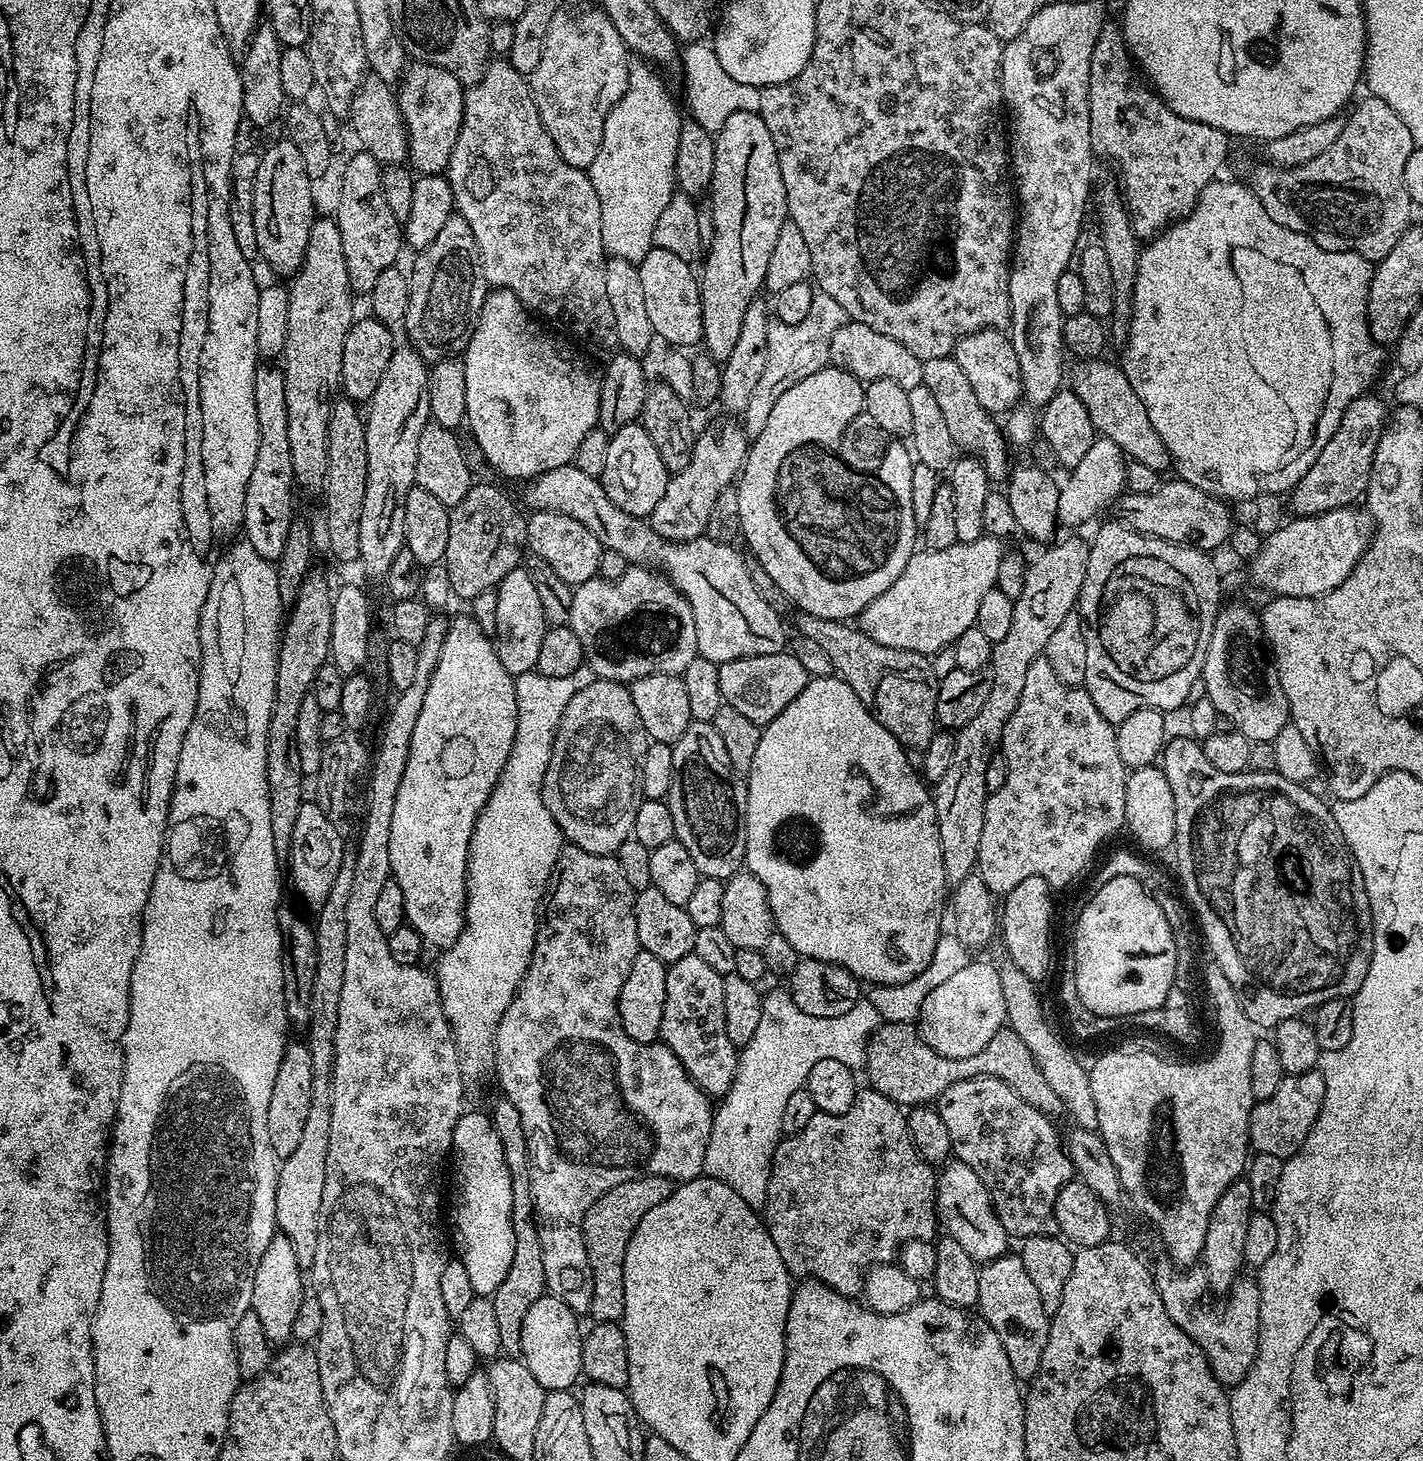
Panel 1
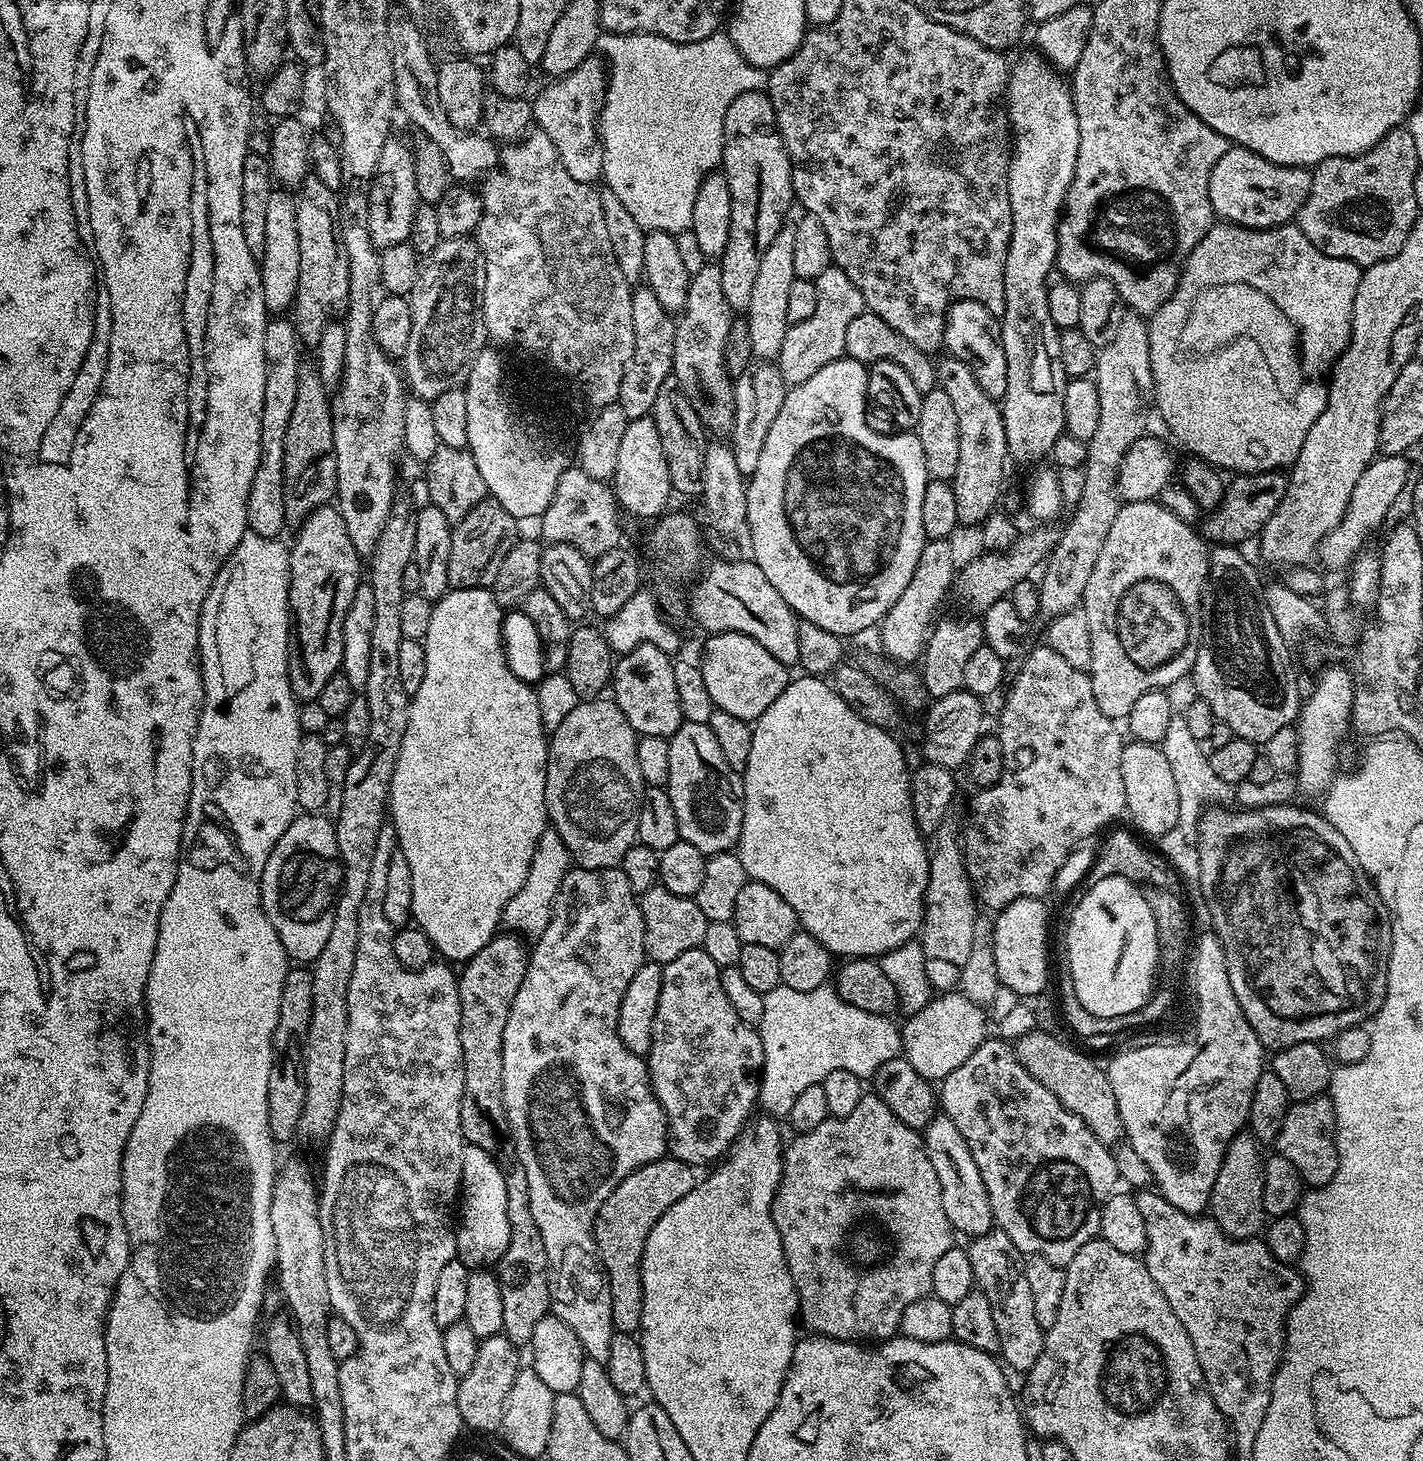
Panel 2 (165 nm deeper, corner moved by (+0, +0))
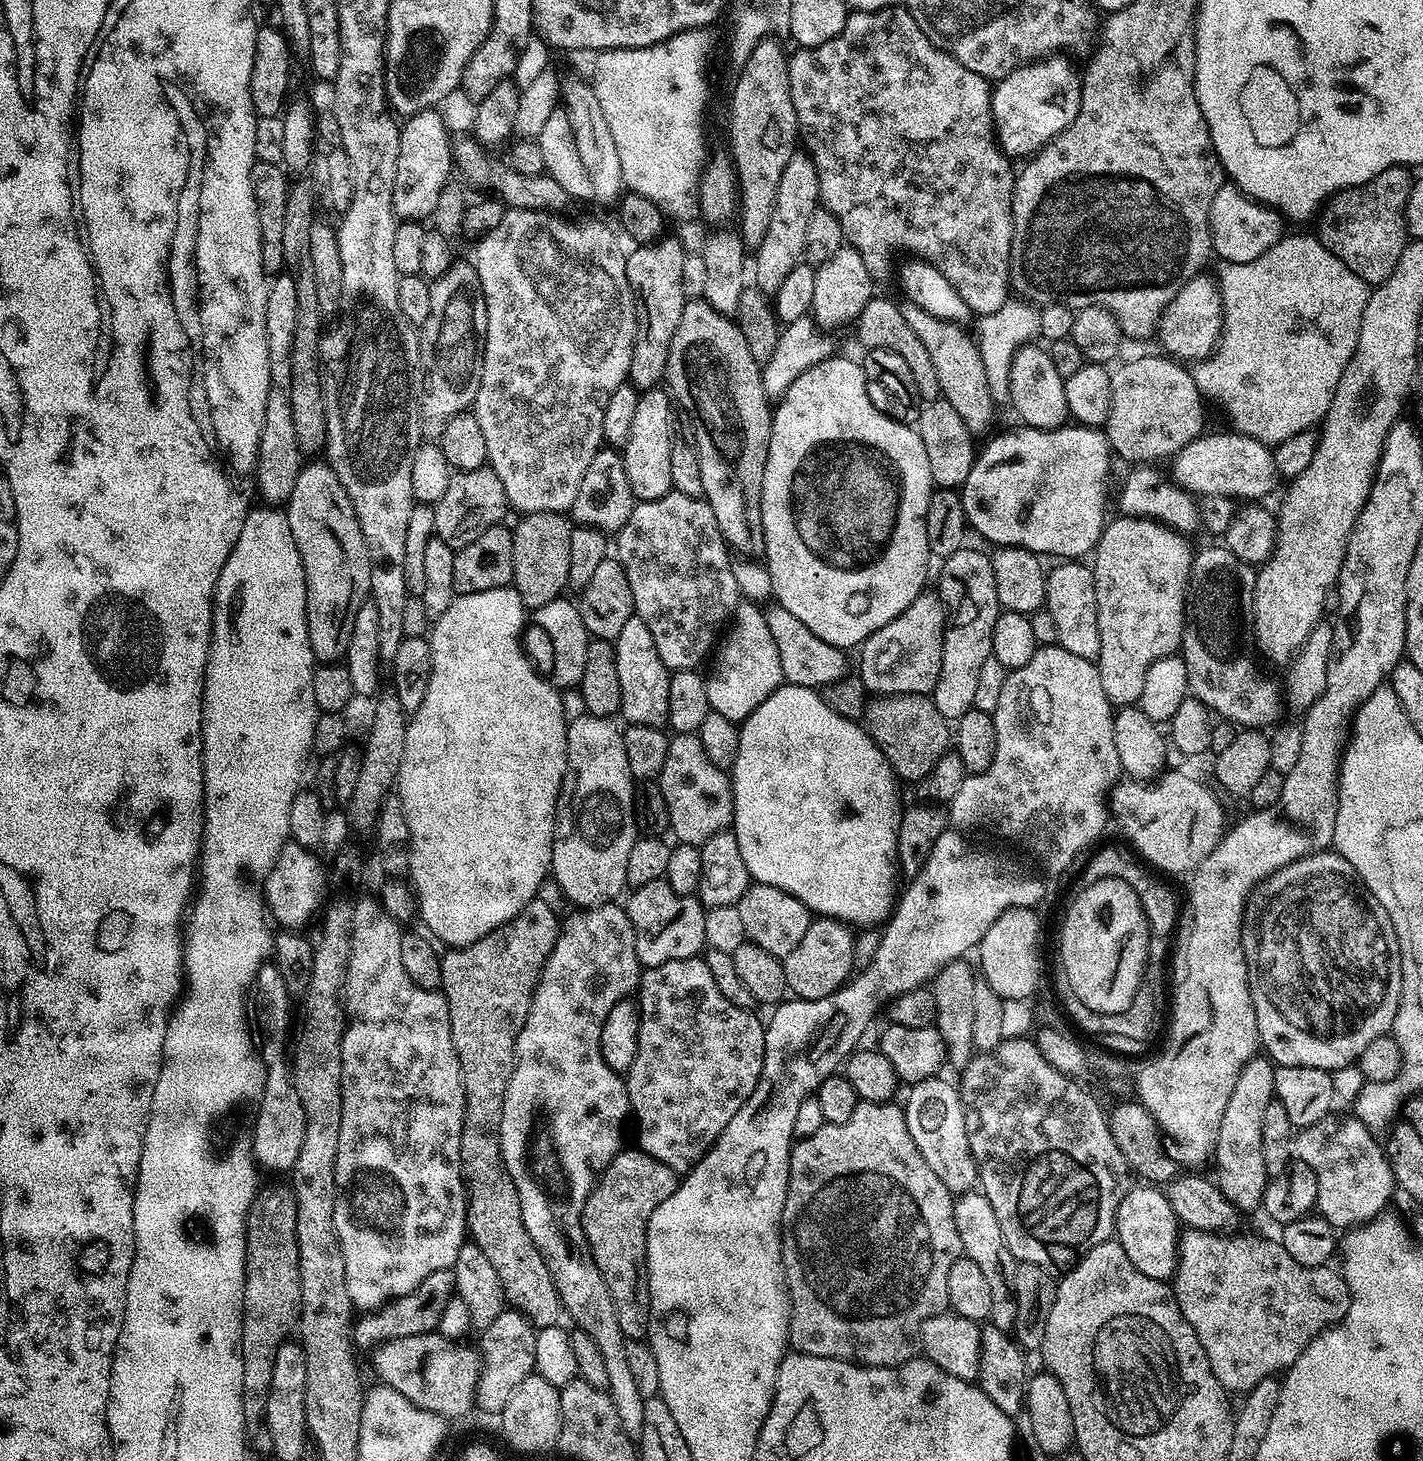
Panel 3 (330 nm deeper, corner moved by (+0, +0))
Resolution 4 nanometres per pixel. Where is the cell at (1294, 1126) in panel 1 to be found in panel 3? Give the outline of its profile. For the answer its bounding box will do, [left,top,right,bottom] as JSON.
[1294,1114,1394,1230]

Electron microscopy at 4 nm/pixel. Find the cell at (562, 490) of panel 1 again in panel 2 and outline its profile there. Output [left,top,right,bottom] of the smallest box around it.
[690,558,801,666]

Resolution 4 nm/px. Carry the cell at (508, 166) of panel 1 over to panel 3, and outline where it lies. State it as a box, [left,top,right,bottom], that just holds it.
[471,208,636,513]

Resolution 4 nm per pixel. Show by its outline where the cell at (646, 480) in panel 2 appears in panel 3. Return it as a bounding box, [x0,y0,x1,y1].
[622,386,674,501]

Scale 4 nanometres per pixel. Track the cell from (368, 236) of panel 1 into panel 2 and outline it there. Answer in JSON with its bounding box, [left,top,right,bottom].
[368,138,421,250]

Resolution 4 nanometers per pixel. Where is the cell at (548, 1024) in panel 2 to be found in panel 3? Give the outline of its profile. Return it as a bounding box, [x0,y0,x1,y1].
[500,902,644,1438]

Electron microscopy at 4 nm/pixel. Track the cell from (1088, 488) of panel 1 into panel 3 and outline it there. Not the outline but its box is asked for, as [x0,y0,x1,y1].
[1171,430,1278,502]

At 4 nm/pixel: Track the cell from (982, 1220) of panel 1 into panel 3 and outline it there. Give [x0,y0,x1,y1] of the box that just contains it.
[902,1078,978,1194]

